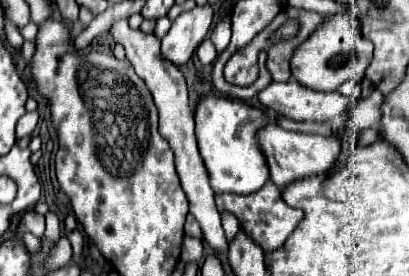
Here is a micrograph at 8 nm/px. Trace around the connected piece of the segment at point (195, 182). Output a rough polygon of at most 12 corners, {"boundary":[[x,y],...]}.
{"boundary":[[110,27],[144,79],[174,151],[190,213],[216,255],[228,251],[208,171],[198,153],[182,71],[158,37]]}

